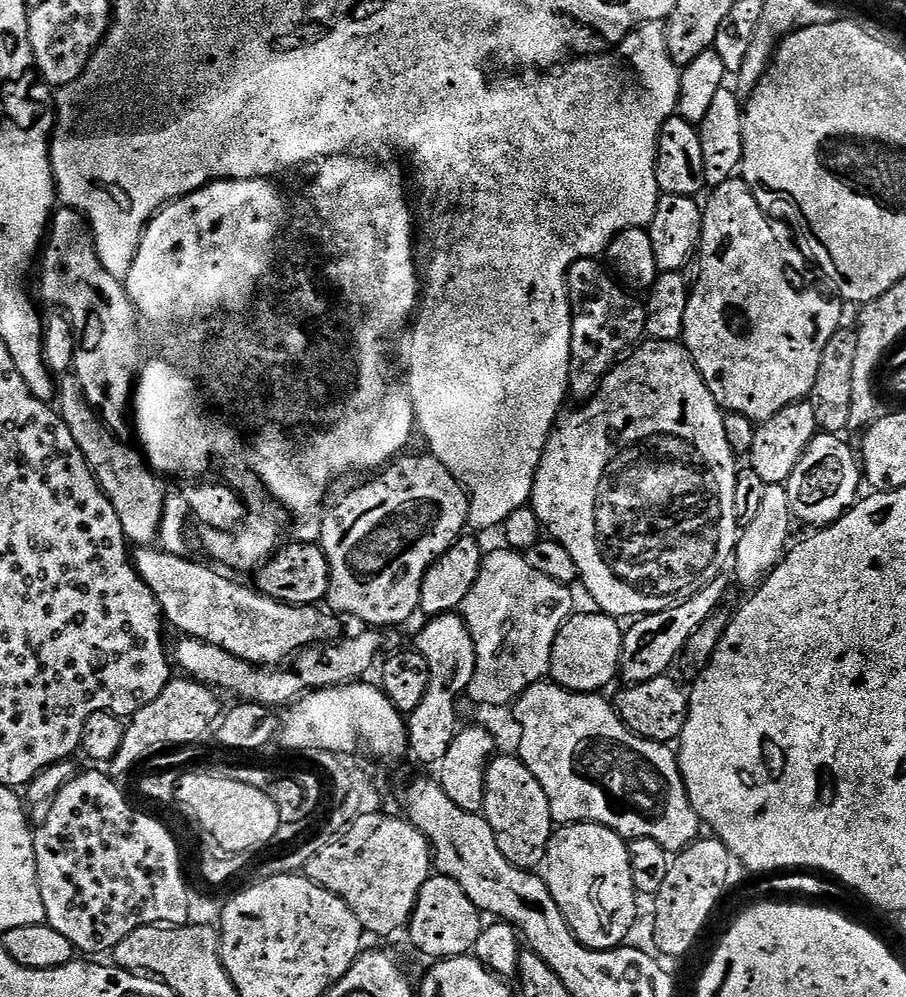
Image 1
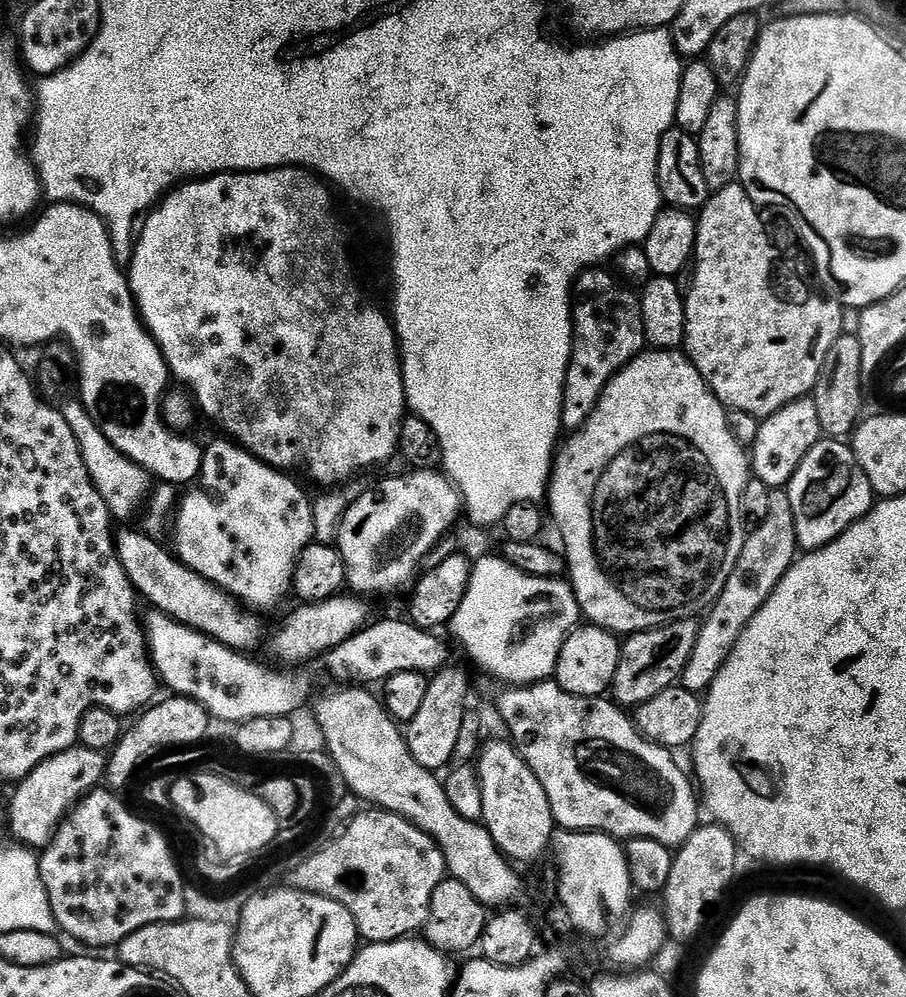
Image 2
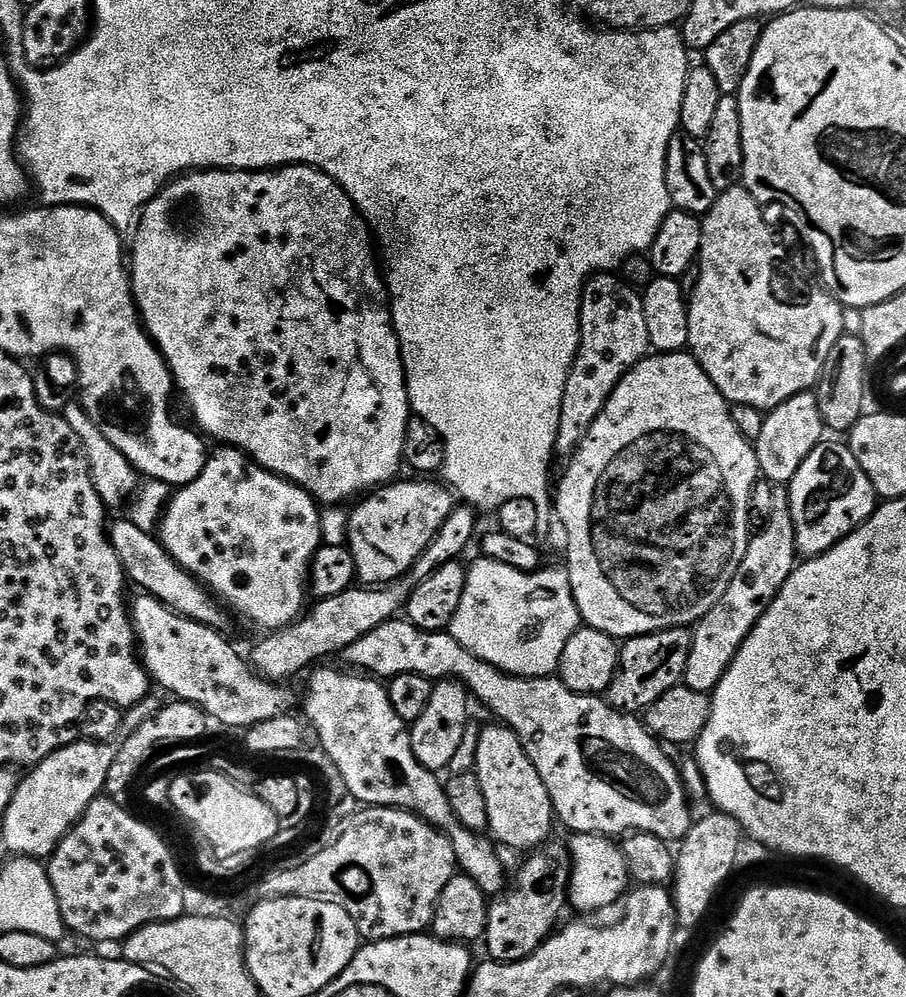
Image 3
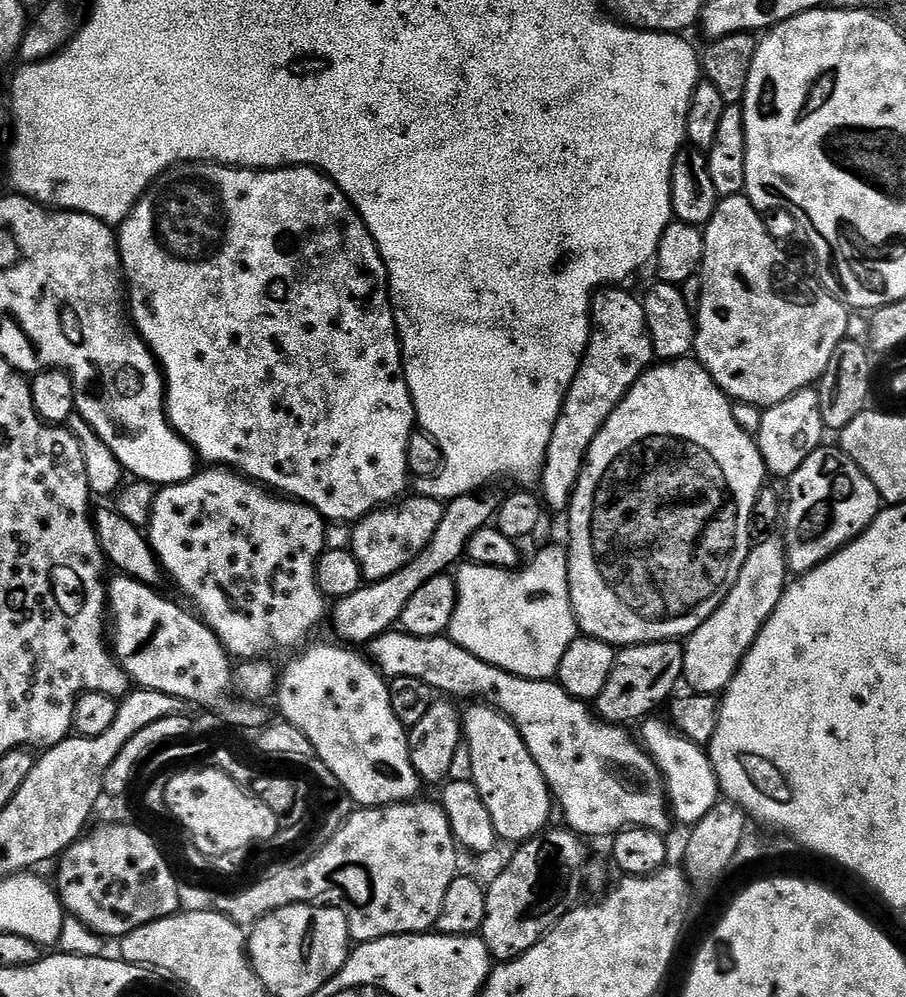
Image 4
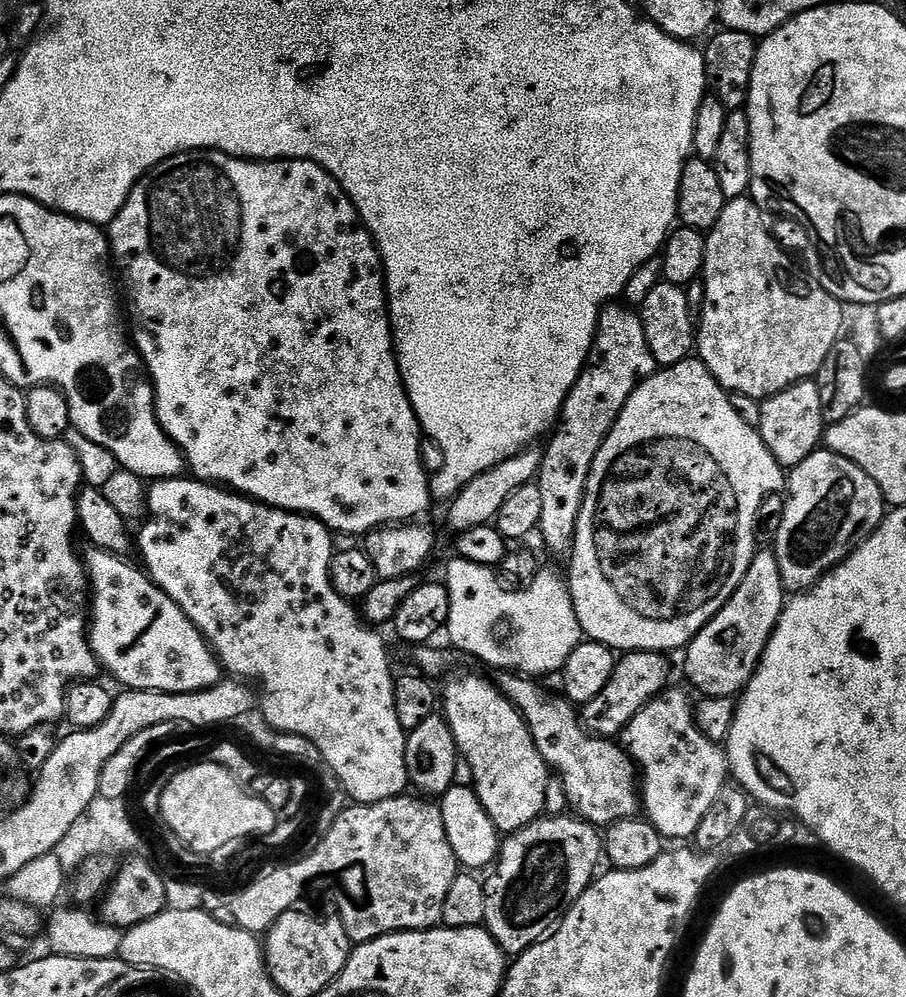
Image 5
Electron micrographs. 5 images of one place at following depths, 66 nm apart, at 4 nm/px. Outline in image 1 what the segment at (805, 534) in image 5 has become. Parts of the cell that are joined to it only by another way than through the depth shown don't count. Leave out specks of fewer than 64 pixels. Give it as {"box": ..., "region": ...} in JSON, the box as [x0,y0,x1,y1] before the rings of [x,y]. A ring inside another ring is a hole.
{"box":[787,434,862,526],"region":[[[817,434],[788,479],[787,489],[792,503],[792,514],[797,521],[815,526],[836,523],[858,503],[862,484],[862,464],[852,453],[850,445],[836,434]]]}

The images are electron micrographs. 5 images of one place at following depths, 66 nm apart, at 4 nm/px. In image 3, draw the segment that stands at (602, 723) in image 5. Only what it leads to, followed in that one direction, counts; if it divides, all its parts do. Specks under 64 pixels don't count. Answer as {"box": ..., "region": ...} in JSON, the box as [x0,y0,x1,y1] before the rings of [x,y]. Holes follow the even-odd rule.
{"box":[606,628,692,714],"region":[[[664,628],[660,632],[651,632],[649,636],[633,636],[623,641],[620,649],[620,666],[616,670],[616,678],[610,682],[606,693],[608,705],[625,714],[643,714],[648,707],[666,690],[677,687],[684,679],[686,662],[690,658],[690,646],[692,645],[692,632],[688,628]]]}

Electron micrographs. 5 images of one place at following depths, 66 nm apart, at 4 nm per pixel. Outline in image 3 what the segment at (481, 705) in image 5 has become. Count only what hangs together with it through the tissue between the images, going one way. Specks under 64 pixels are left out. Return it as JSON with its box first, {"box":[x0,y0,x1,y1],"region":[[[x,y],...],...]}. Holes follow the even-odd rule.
{"box":[474,727,554,850],"region":[[[495,727],[481,734],[474,765],[482,794],[486,794],[487,831],[493,832],[497,845],[535,850],[551,837],[548,835],[552,832],[554,813],[550,794],[512,729]]]}

